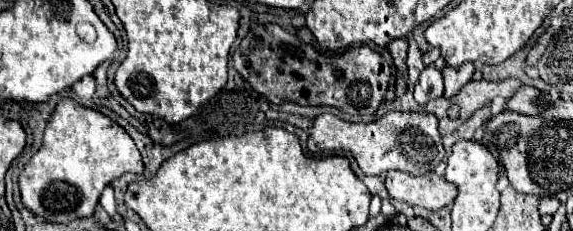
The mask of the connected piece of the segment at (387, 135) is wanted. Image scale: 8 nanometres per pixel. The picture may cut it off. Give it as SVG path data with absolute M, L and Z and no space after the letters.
M388 111L372 123L348 123L338 115L324 113L316 117L314 131L308 139L308 149L312 153L328 153L334 149L350 151L366 175L378 177L384 177L390 169L406 171L410 175L424 175L428 171L434 171L444 159L444 145L442 135L438 133L438 119L434 113L428 111Z

